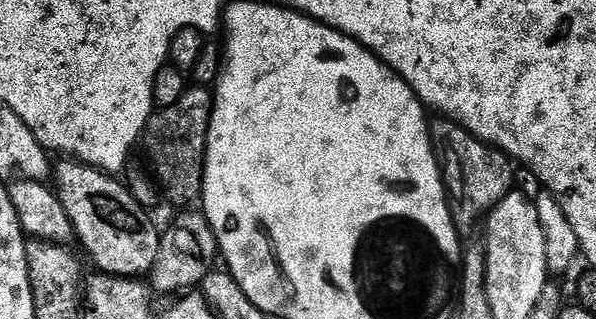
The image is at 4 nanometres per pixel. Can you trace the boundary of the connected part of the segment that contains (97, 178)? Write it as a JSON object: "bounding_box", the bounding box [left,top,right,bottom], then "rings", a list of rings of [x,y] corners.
{"bounding_box":[54,161,161,280],"rings":[[[60,161],[64,163],[55,164],[54,190],[60,197],[60,206],[65,220],[72,222],[80,243],[84,246],[86,254],[92,258],[92,263],[97,272],[119,277],[121,279],[135,280],[137,277],[144,277],[151,272],[152,256],[154,249],[160,243],[161,232],[155,231],[147,223],[148,215],[142,208],[136,207],[136,199],[116,179],[111,179],[111,174],[105,173],[97,168],[88,166],[87,163],[75,161]]]}

